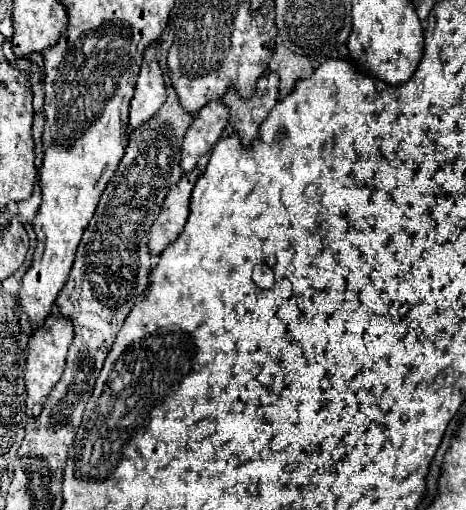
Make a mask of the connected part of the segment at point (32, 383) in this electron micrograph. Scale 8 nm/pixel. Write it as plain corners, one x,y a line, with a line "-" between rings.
49,315
45,325
35,329
31,339
29,339
29,355
25,363
25,387
27,387
27,415
29,417
39,417
43,403
51,389
57,385
57,381
63,375
65,369
65,355
71,345
73,337
73,325
65,317
53,317

